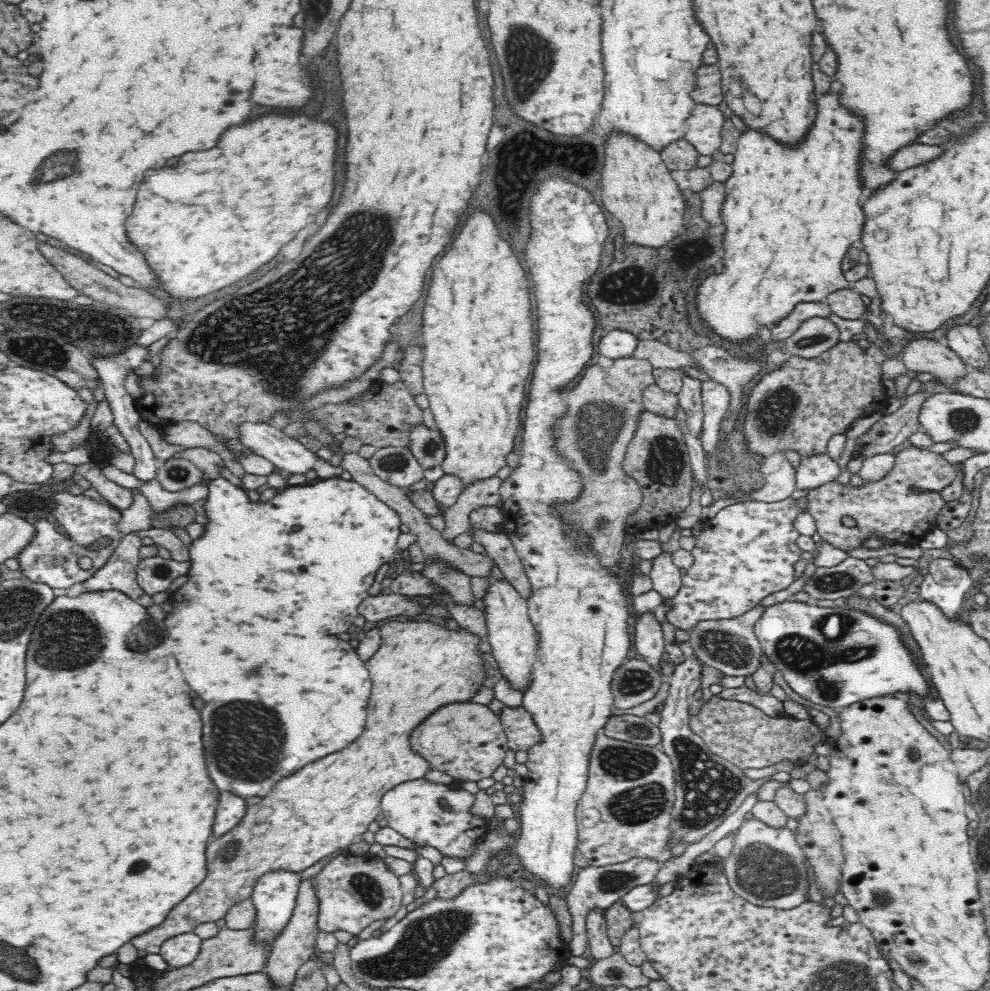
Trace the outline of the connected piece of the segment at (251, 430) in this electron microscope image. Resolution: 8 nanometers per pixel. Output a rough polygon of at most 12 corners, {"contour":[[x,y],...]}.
{"contour":[[240,422],[238,439],[248,451],[282,472],[316,470],[344,475],[282,428]]}

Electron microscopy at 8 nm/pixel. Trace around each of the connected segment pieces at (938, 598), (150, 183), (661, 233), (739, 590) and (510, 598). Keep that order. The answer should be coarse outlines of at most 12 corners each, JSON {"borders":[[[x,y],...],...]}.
{"borders":[[[938,557],[917,580],[920,598],[958,618],[972,589],[966,567]],[[230,126],[140,182],[126,230],[176,300],[270,262],[334,192],[338,130]],[[604,140],[602,202],[624,240],[658,248],[686,206],[658,150]],[[794,500],[704,520],[665,622],[740,617],[794,582]],[[504,578],[488,583],[486,641],[502,678],[531,685],[537,634],[528,603]]]}

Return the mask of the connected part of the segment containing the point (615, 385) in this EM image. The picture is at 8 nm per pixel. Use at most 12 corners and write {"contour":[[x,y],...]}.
{"contour":[[648,360],[586,367],[557,450],[584,479],[557,510],[604,566],[641,487],[622,469],[655,384]]}

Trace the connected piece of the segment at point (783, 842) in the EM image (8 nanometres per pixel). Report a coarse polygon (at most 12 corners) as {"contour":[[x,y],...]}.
{"contour":[[745,820],[724,861],[751,905],[805,902],[811,867],[790,830]]}

